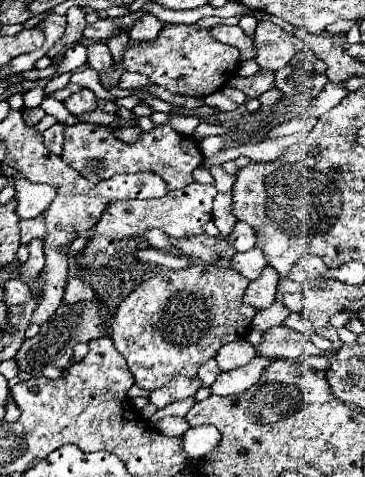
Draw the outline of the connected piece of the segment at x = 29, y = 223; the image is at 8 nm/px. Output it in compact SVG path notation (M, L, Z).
M39 216L35 220L21 220L19 230L21 230L21 244L29 244L29 240L33 240L33 238L45 236L43 216Z

